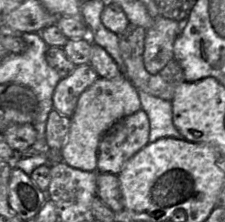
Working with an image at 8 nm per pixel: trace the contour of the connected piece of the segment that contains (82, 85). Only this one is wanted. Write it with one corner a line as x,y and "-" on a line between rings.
89,64
76,66
71,74
62,78
53,93
53,109
71,118
80,95
98,78

